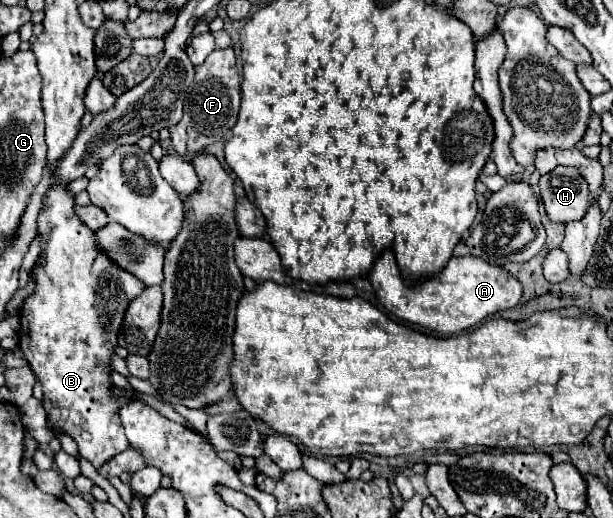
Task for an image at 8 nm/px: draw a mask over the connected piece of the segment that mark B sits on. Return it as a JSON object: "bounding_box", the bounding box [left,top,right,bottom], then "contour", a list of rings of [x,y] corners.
{"bounding_box":[21,186,145,468],"contour":[[[55,186],[49,190],[45,210],[39,218],[39,232],[43,234],[43,264],[35,272],[37,290],[21,308],[21,350],[43,384],[43,408],[51,426],[69,434],[79,446],[79,458],[89,460],[95,468],[105,464],[111,456],[129,448],[121,430],[117,410],[129,402],[127,398],[115,398],[109,392],[109,364],[117,346],[117,332],[123,322],[129,302],[145,290],[145,284],[133,274],[115,266],[97,246],[95,232],[89,230],[75,216],[75,198],[67,192],[67,186]]]}

